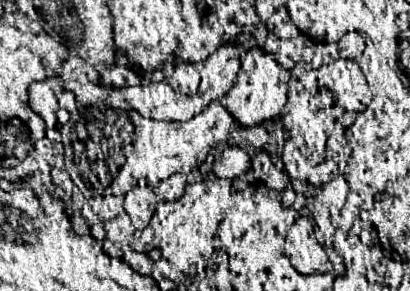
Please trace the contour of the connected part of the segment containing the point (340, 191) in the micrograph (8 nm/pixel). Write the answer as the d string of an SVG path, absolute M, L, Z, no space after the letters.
M341 173L335 175L329 183L325 183L325 185L319 189L321 201L329 207L331 217L333 217L333 221L335 221L337 225L339 225L339 221L341 221L339 213L341 213L341 209L343 209L343 203L345 203L347 193L349 193L349 185L347 185L347 181L345 181L345 177L343 177Z

